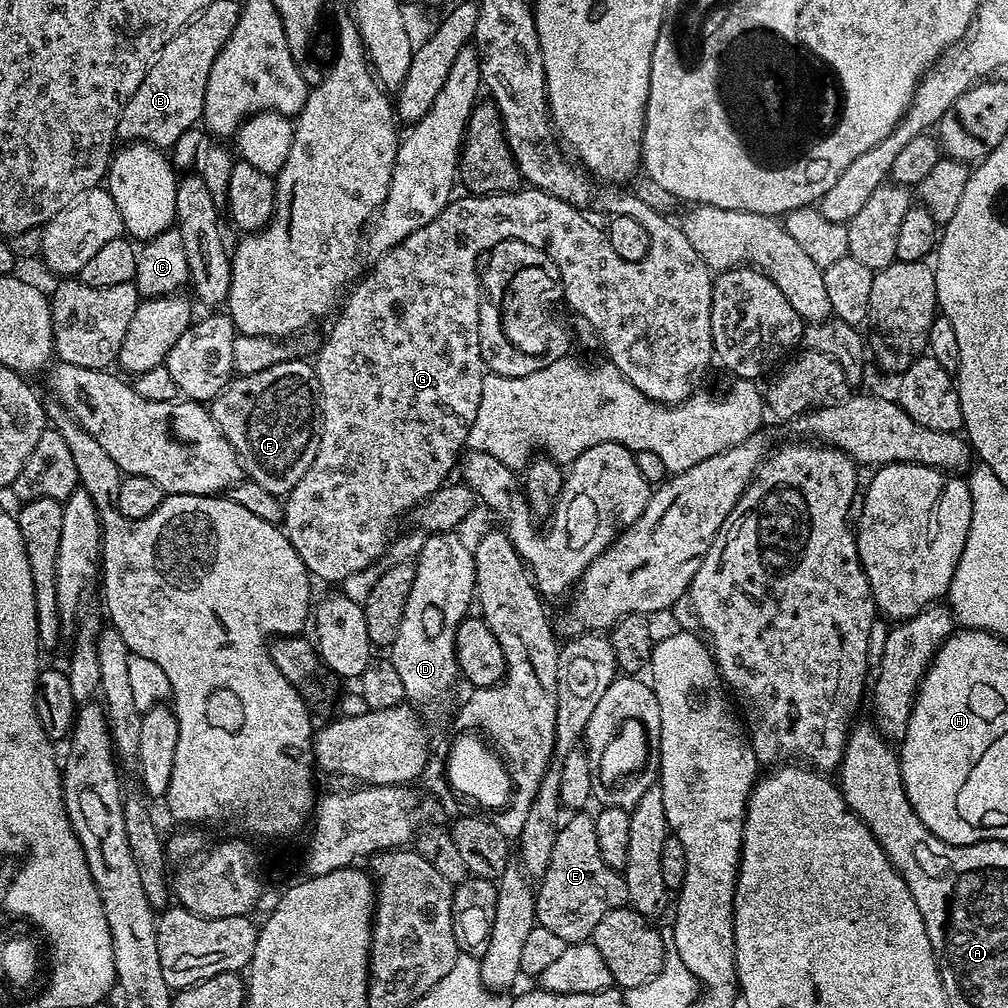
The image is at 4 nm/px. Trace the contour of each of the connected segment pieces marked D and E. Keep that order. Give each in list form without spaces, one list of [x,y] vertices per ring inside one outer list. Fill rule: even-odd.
[[[433,532],[428,537],[426,546],[422,546],[422,554],[416,557],[415,561],[416,574],[414,578],[414,586],[410,590],[410,598],[406,600],[406,614],[402,614],[402,626],[398,626],[398,638],[394,638],[390,649],[390,659],[394,670],[398,670],[398,678],[402,678],[402,686],[404,687],[404,695],[409,701],[412,701],[417,707],[423,709],[425,713],[440,712],[448,704],[448,699],[452,696],[452,687],[456,684],[456,676],[458,680],[458,669],[456,666],[456,635],[458,634],[458,626],[463,622],[464,617],[469,615],[471,606],[474,604],[476,595],[476,558],[471,547],[464,545],[464,540],[460,534],[456,532]]]
[[[584,810],[577,811],[559,825],[554,854],[550,854],[550,866],[535,889],[537,925],[558,934],[558,938],[569,945],[591,941],[594,926],[598,926],[610,910],[618,910],[628,904],[628,887],[623,875],[606,866],[606,858],[602,858],[598,850],[595,819],[588,814]]]

